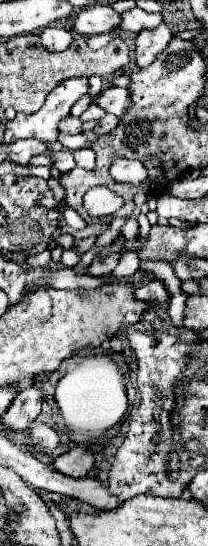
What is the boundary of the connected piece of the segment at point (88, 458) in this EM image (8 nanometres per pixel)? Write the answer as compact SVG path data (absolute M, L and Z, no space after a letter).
M76 444L54 460L54 468L72 478L84 478L94 468L94 454L88 444Z

